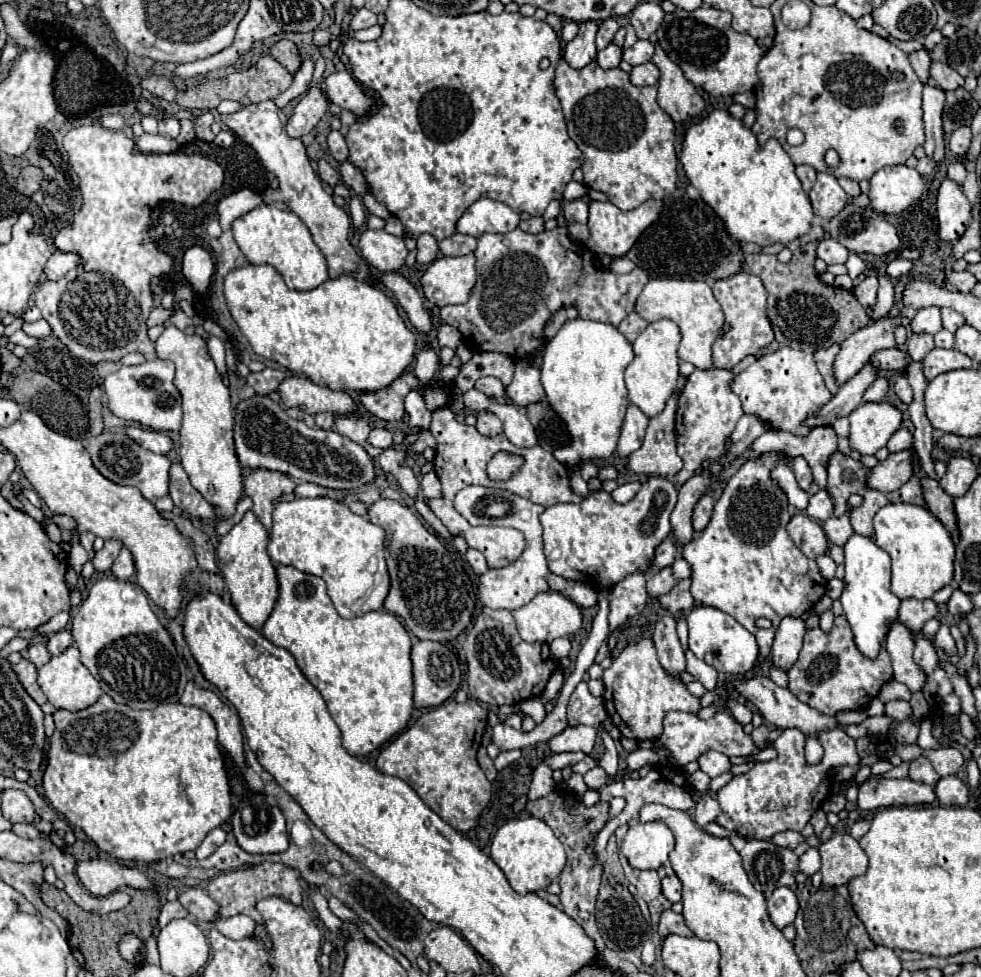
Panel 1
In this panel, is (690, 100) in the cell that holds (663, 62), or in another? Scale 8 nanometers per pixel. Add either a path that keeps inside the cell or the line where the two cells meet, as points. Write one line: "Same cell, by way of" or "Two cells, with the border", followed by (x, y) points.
Same cell, by way of (679, 82)

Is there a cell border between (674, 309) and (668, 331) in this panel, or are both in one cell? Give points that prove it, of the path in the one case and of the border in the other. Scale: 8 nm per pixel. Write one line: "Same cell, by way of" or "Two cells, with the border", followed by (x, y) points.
Two cells, with the border (649, 323), (669, 318), (678, 324), (682, 335), (678, 348), (678, 356), (681, 361)

